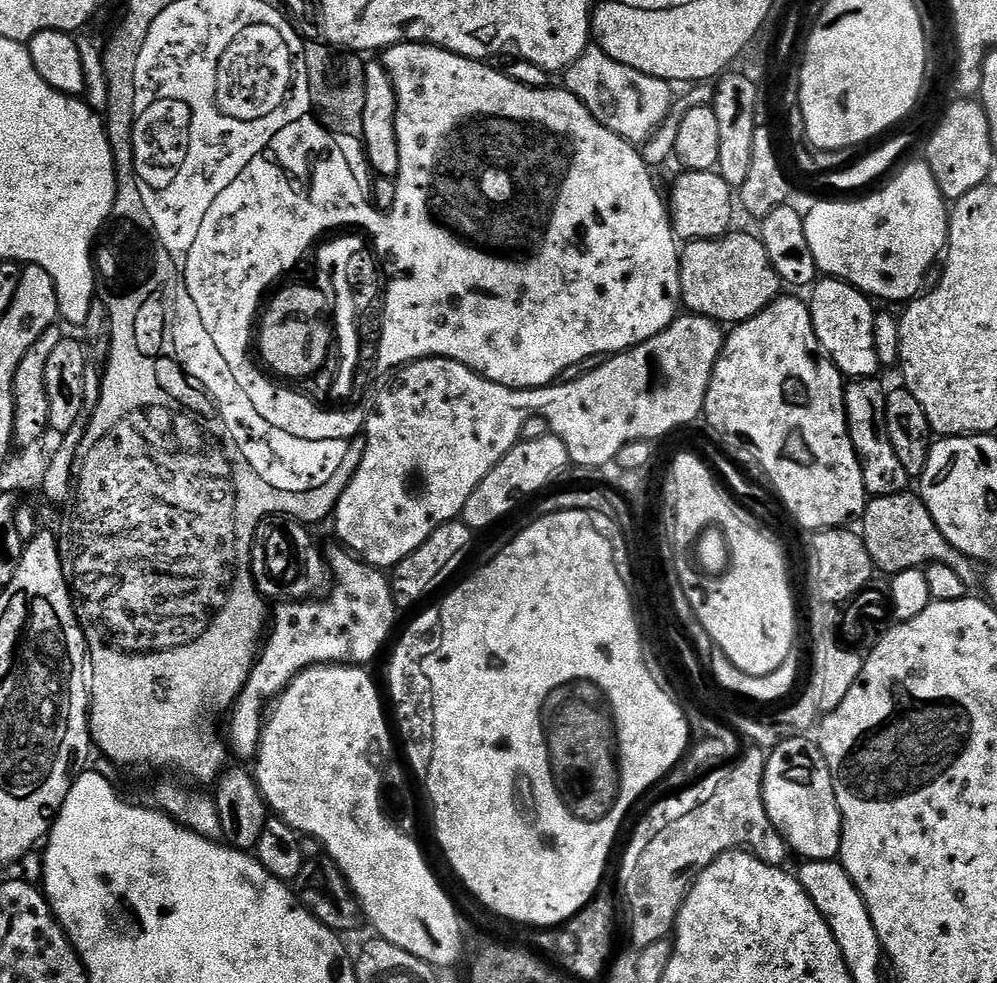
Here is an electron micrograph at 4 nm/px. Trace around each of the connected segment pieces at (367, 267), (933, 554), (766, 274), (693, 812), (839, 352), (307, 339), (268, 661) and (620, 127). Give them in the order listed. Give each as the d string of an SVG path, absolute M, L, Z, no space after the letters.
M344 234L342 238L338 238L326 244L321 243L318 247L318 268L322 272L332 270L332 280L334 288L338 292L332 302L333 315L332 324L334 327L334 336L336 342L336 352L340 354L338 358L338 372L334 376L330 394L334 398L333 401L339 402L353 395L354 374L358 368L360 360L360 334L358 332L358 312L362 303L368 303L372 297L381 293L381 284L383 281L383 273L378 267L377 259L369 250L368 242L365 237L358 234Z
M911 491L871 497L860 519L860 533L866 542L872 565L879 573L882 571L886 576L893 576L902 570L930 563L945 564L962 579L969 590L979 587L980 573L975 561L947 543L930 517L930 510L926 510L924 501Z
M729 231L717 240L689 240L680 248L680 298L691 315L705 316L721 326L735 326L754 318L775 302L782 292L782 281L766 254L759 235Z
M748 746L741 751L739 757L727 764L723 768L716 768L707 776L697 779L691 786L685 787L683 790L677 791L676 796L668 796L658 804L658 808L652 808L648 812L648 817L641 822L636 828L636 833L632 836L632 841L628 844L628 849L624 852L624 858L620 862L620 892L624 895L624 908L622 904L622 916L628 919L628 936L632 939L633 949L639 950L650 946L650 942L658 942L673 935L676 926L676 916L680 912L682 902L686 898L686 894L692 889L692 883L696 880L696 875L702 870L706 870L706 866L710 866L710 862L714 862L723 852L743 849L745 846L747 851L758 857L762 862L783 865L784 859L790 856L788 844L784 841L784 837L780 835L777 828L770 822L770 814L766 814L766 806L764 805L764 771L766 770L766 762L768 757L764 749Z
M835 278L817 279L816 283L811 285L811 292L810 311L812 325L816 331L816 340L820 343L823 355L831 360L832 365L845 378L866 380L875 377L881 371L881 367L878 362L878 350L874 350L874 318L876 317L877 309L875 307L872 308L873 301L865 293L861 292L857 285Z
M296 284L280 291L265 314L263 311L258 324L256 346L260 348L267 366L288 378L306 378L316 373L323 366L329 348L330 351L332 348L329 308L329 297L312 286Z
M343 546L324 548L322 556L326 561L330 580L336 585L332 588L332 597L329 600L309 598L306 600L293 600L280 602L275 605L270 616L270 627L266 632L266 639L259 649L256 663L252 666L252 673L239 689L240 697L232 708L232 721L228 724L228 740L230 752L237 761L251 761L260 749L260 729L266 719L266 709L270 702L283 692L287 684L306 668L313 668L315 664L351 664L353 666L368 666L368 663L380 652L380 647L388 640L392 632L392 588L390 580L381 569L368 564L359 556L348 551Z
M589 46L563 73L562 79L563 87L583 102L586 110L590 110L590 114L599 124L637 146L651 139L668 116L674 101L673 85L669 81L642 74L642 70L634 70L630 66L622 66L622 62L614 62L614 58L607 56L598 46Z

